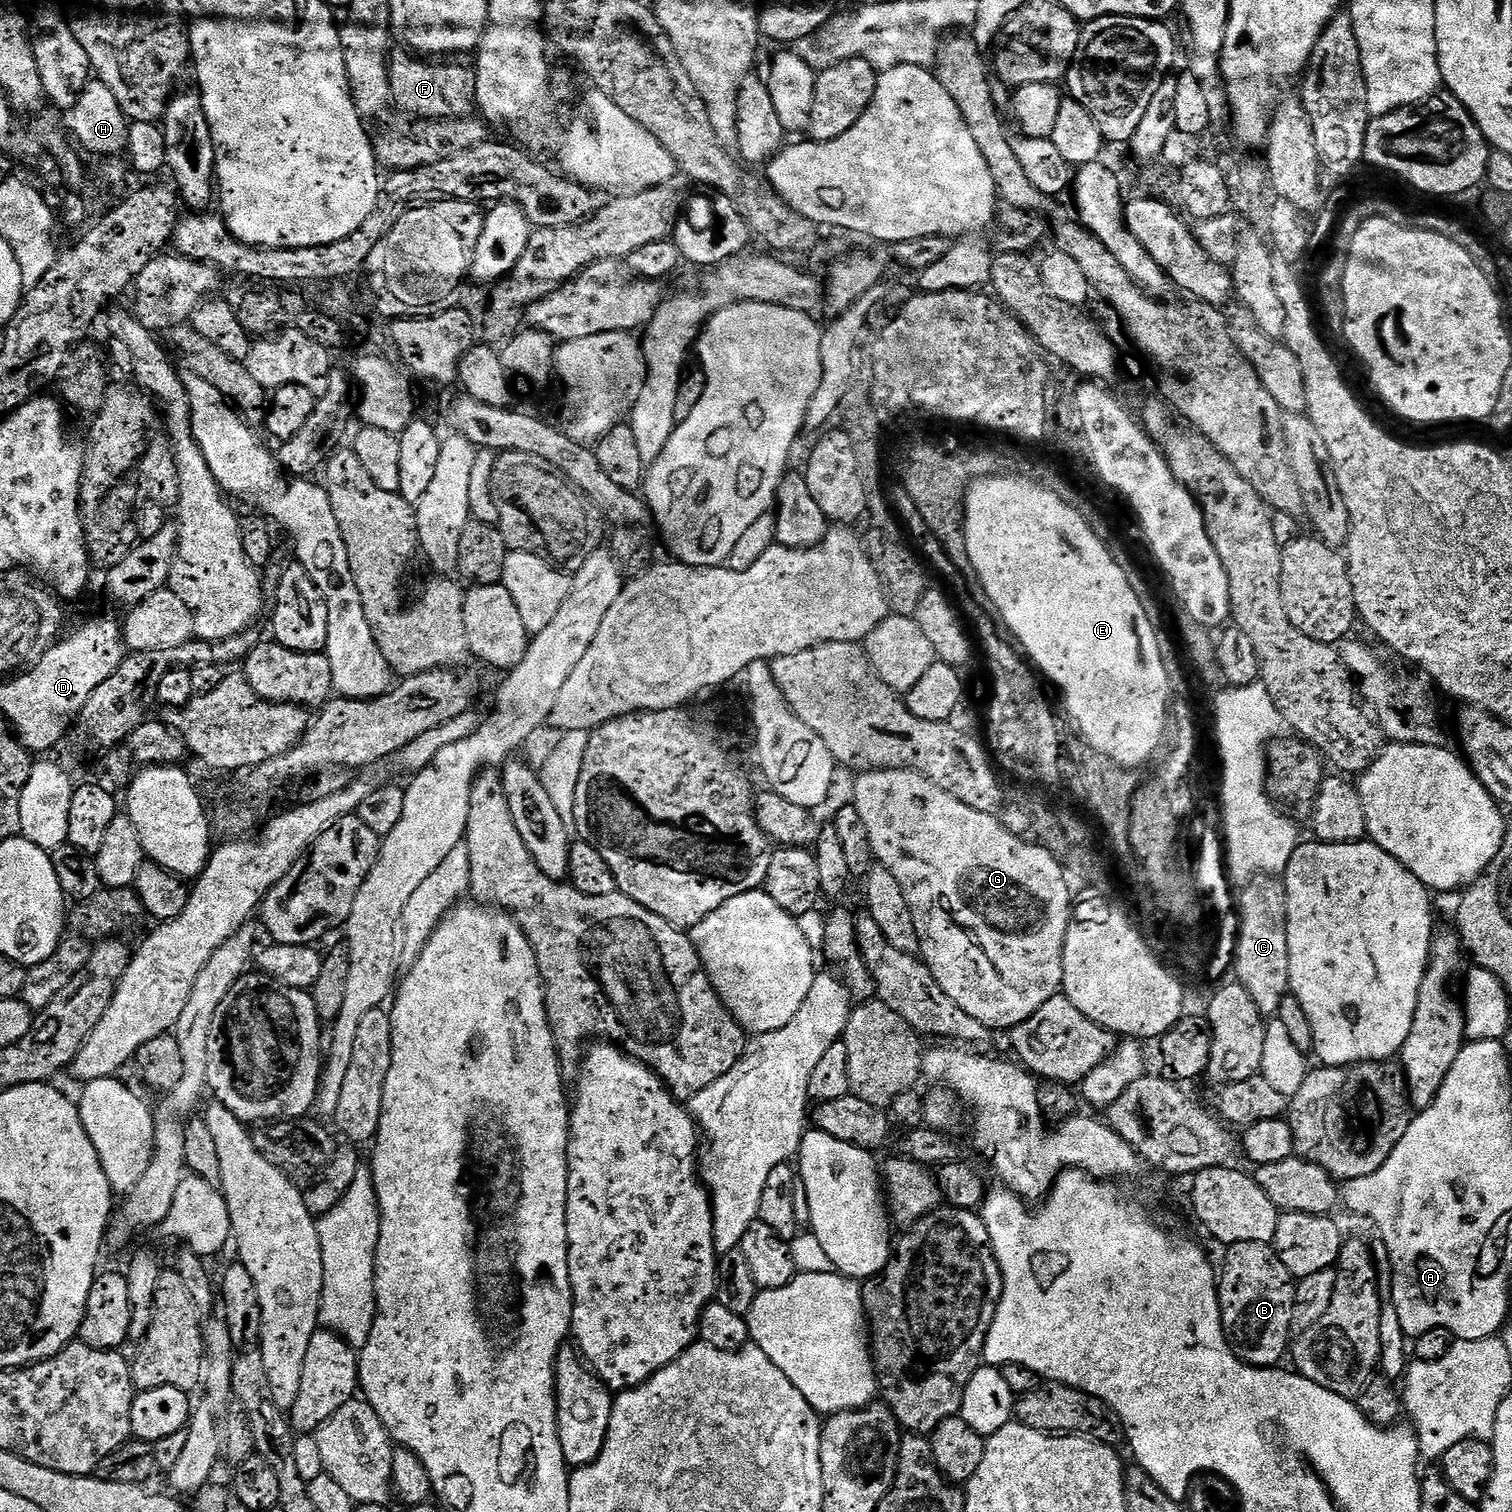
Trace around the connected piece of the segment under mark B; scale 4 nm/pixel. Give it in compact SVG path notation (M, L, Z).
M1238 1242L1227 1245L1225 1252L1228 1253L1224 1256L1224 1269L1221 1267L1218 1272L1218 1287L1222 1326L1228 1344L1232 1347L1232 1353L1243 1364L1253 1364L1255 1368L1275 1368L1281 1363L1283 1356L1285 1359L1289 1355L1290 1341L1294 1336L1291 1326L1296 1290L1294 1278L1288 1273L1286 1266L1282 1266L1271 1244Z

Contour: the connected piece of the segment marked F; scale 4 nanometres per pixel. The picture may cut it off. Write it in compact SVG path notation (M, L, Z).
M399 50L400 52L393 51L391 53L388 69L390 70L390 88L392 90L392 102L393 105L398 109L401 108L401 113L407 114L412 118L419 118L422 120L461 120L462 118L466 118L467 116L473 115L477 111L476 106L476 73L473 71L471 67L468 68L464 64L444 64L448 62L433 62L428 58L421 58L419 55L413 54L408 50Z

